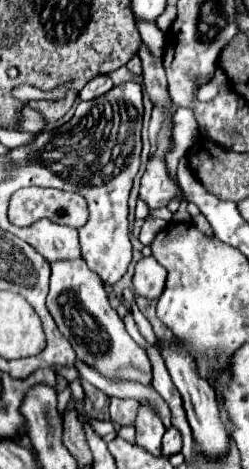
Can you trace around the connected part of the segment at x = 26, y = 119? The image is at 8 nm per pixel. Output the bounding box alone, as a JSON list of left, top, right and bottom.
[16,105,46,133]

